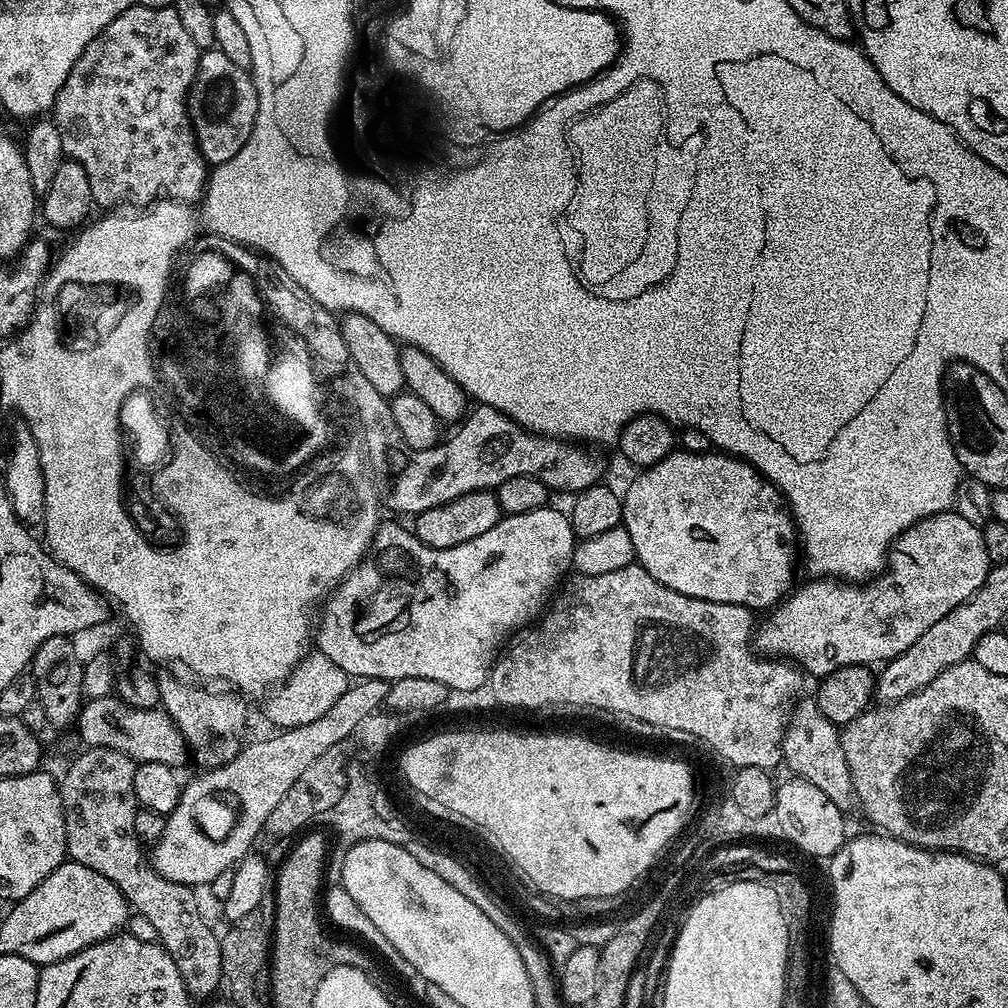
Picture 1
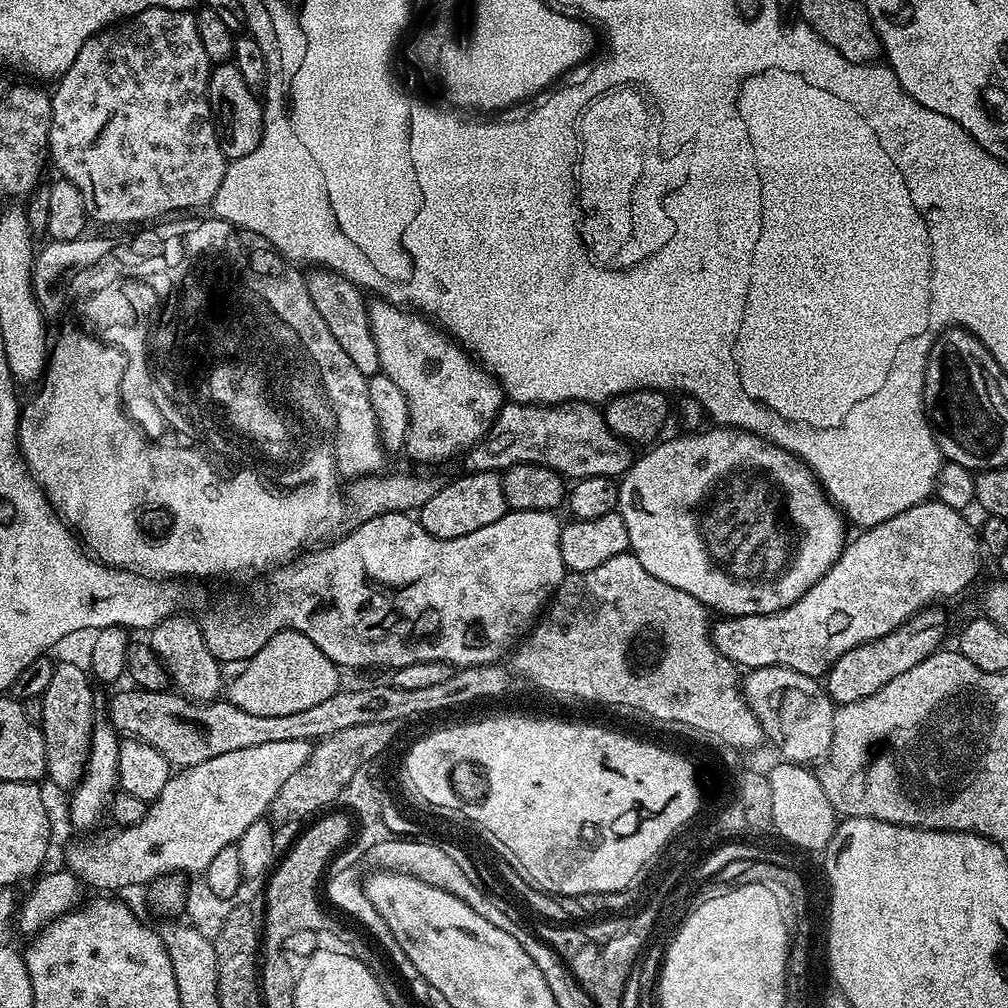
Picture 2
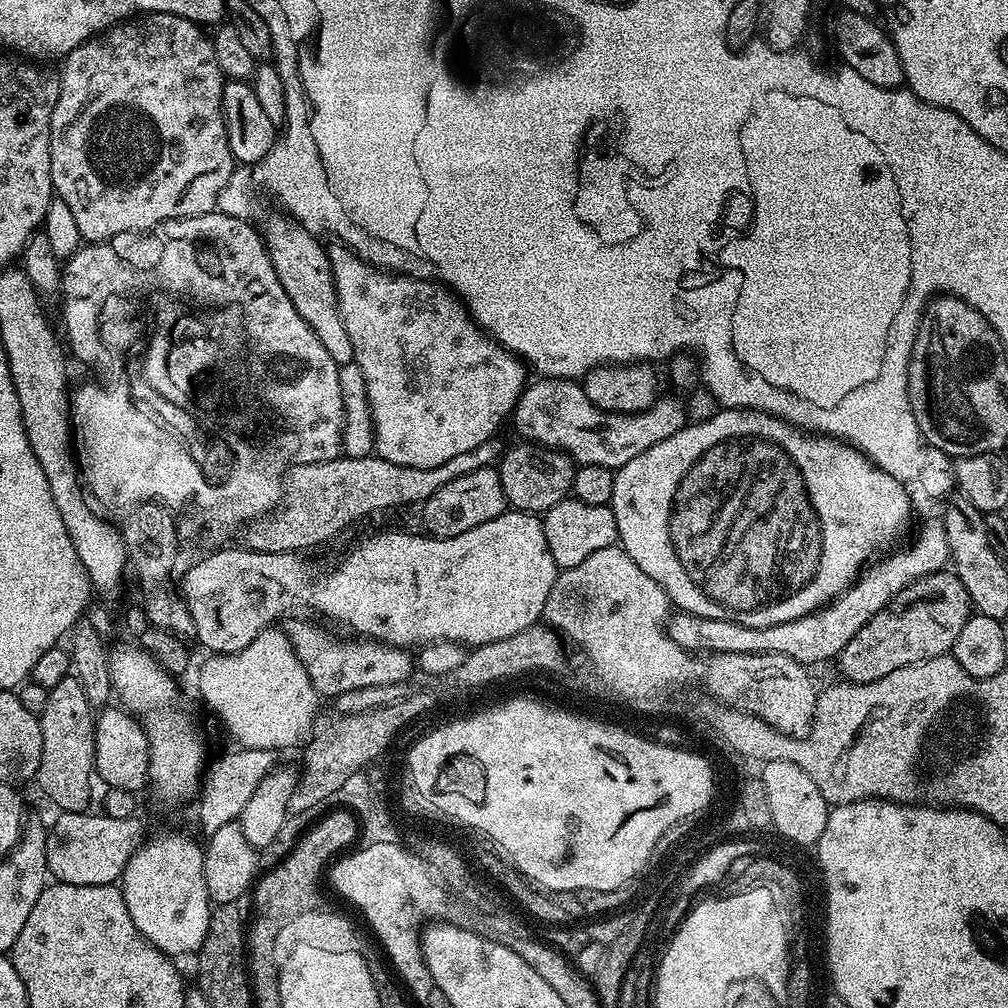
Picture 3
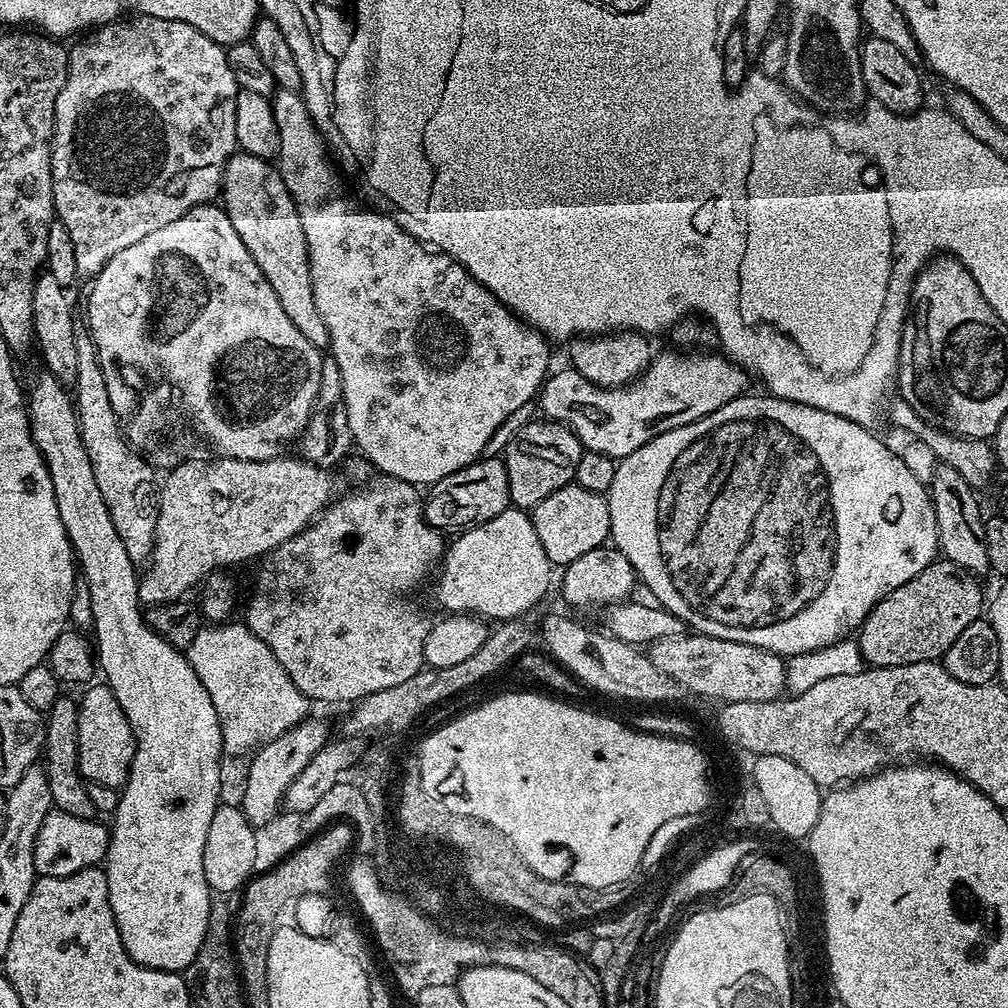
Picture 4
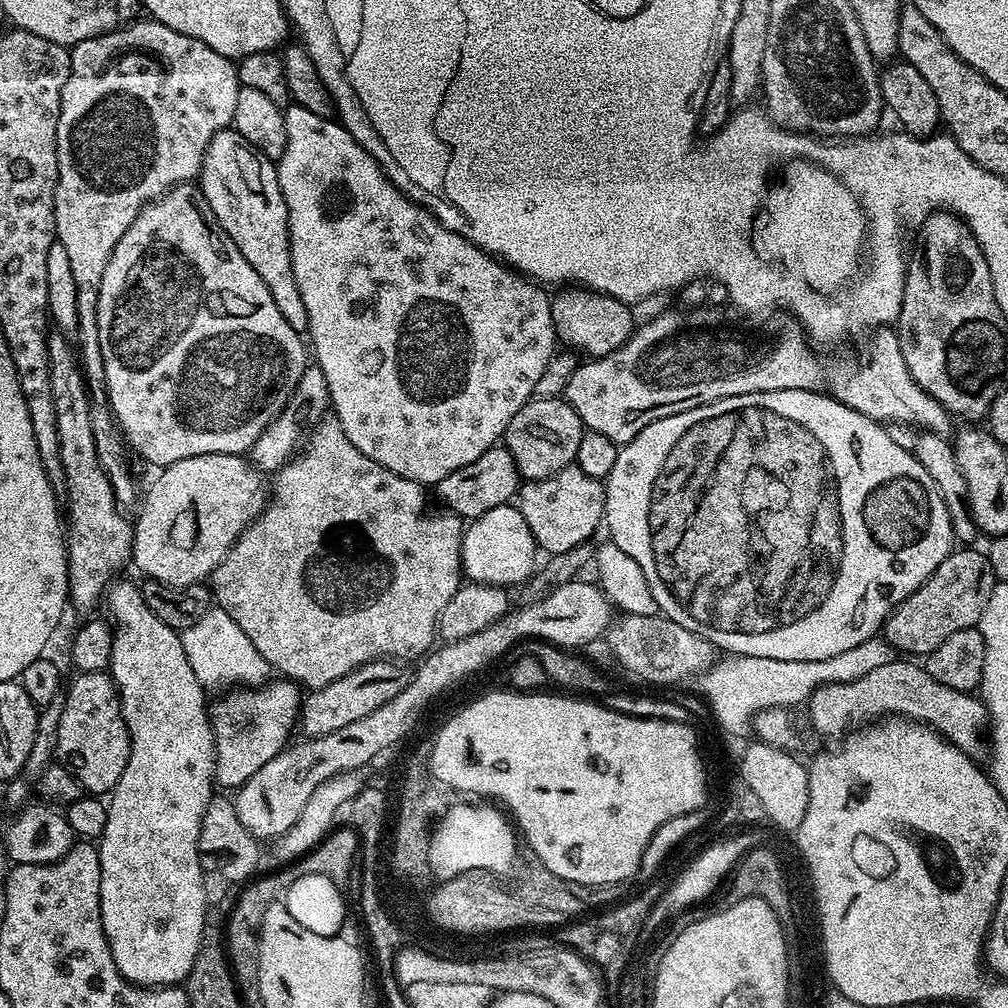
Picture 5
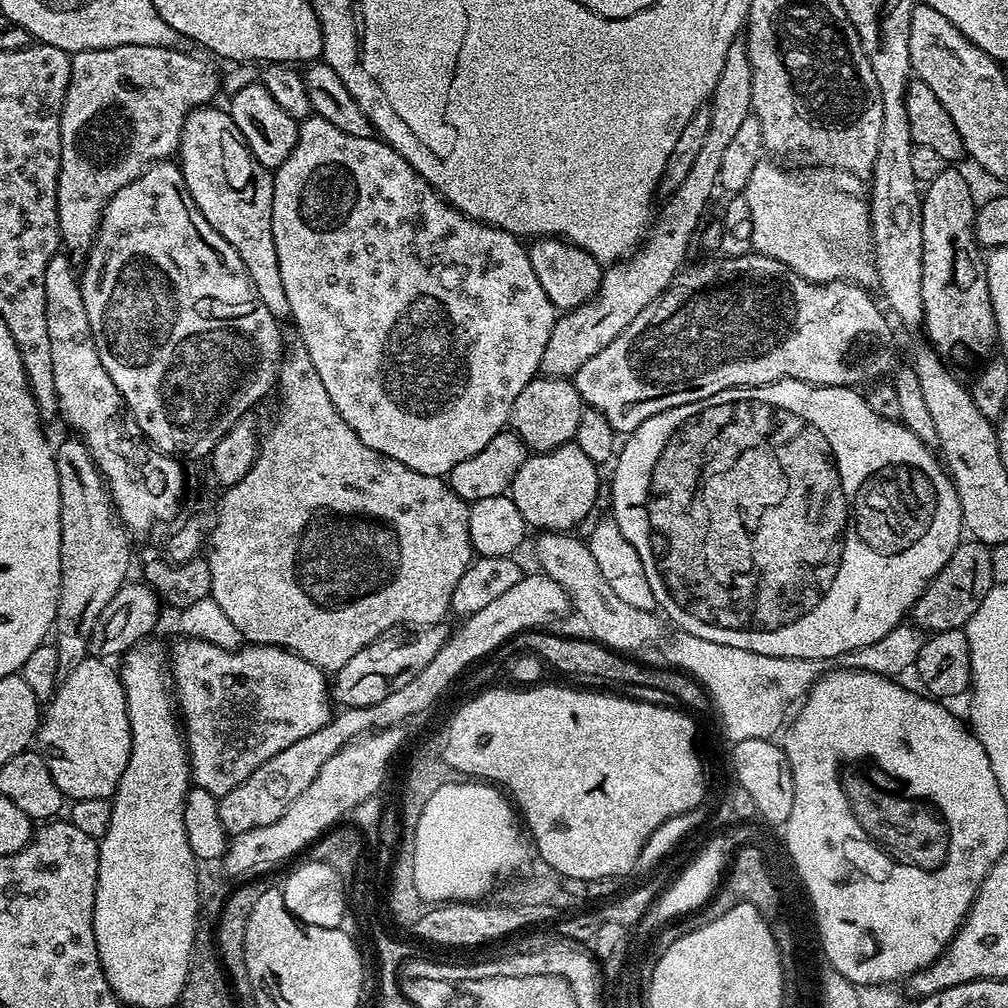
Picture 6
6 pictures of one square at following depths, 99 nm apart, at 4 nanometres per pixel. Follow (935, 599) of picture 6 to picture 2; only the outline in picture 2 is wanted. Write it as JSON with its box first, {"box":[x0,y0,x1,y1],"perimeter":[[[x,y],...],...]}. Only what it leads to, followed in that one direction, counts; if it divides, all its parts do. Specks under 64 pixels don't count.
{"box":[826,607,948,705],"perimeter":[[[943,607],[923,608],[890,634],[866,642],[862,646],[854,646],[854,650],[846,650],[846,654],[842,654],[842,658],[835,660],[826,673],[828,695],[837,705],[858,702],[882,690],[882,686],[890,682],[890,678],[898,678],[898,674],[906,674],[910,666],[918,666],[918,662],[941,651],[943,644],[940,643],[944,640],[944,623],[947,622],[948,616],[940,608]]]}

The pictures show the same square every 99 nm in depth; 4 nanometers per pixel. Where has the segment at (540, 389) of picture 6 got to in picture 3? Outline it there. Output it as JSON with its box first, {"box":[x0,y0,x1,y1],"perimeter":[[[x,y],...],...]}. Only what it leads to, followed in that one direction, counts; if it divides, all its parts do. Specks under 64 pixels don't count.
{"box":[498,442,577,513],"perimeter":[[[531,442],[520,443],[524,444],[516,444],[512,449],[509,447],[498,460],[498,471],[504,491],[504,499],[517,512],[546,513],[550,510],[550,506],[558,506],[558,502],[569,499],[577,465],[572,457],[555,448],[546,448],[542,444]]]}

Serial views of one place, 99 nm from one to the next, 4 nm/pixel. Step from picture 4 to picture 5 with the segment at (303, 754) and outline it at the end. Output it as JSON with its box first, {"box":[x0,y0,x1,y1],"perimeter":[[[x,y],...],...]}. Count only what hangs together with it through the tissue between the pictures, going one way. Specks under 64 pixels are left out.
{"box":[299,658,406,738],"perimeter":[[[388,658],[372,660],[326,686],[309,691],[300,705],[299,731],[304,731],[308,738],[325,736],[358,718],[366,718],[366,714],[374,714],[374,710],[386,706],[390,698],[404,689],[406,675],[400,668],[403,667],[399,663]]]}

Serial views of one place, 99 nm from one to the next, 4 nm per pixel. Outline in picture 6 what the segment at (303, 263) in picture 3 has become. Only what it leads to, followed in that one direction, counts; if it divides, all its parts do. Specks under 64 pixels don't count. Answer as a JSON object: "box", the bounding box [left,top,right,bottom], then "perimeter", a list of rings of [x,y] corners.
{"box":[178,107,292,322],"perimeter":[[[216,107],[193,108],[186,118],[180,135],[178,167],[190,190],[190,198],[202,210],[202,218],[238,250],[238,258],[242,258],[242,266],[246,266],[258,298],[277,321],[284,322],[292,311],[282,287],[282,270],[278,270],[278,250],[274,250],[273,173],[257,164],[231,116],[223,107]]]}

